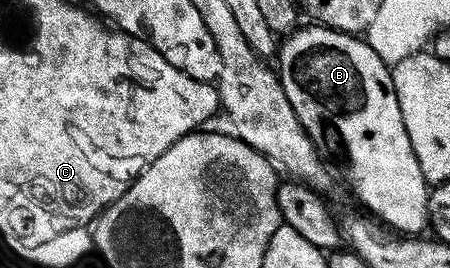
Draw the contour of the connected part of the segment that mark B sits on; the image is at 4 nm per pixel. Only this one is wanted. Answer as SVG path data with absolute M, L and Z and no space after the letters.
M324 26L312 27L298 27L279 44L279 79L299 122L313 143L323 149L326 157L334 156L345 167L345 180L350 190L357 195L359 203L370 208L382 220L382 225L390 224L401 234L424 233L421 231L426 231L429 222L431 188L423 178L423 170L419 170L415 150L411 150L411 138L407 138L407 126L403 126L403 114L399 110L390 65L379 58L375 50L371 50L368 39L358 38L352 32L337 32Z

